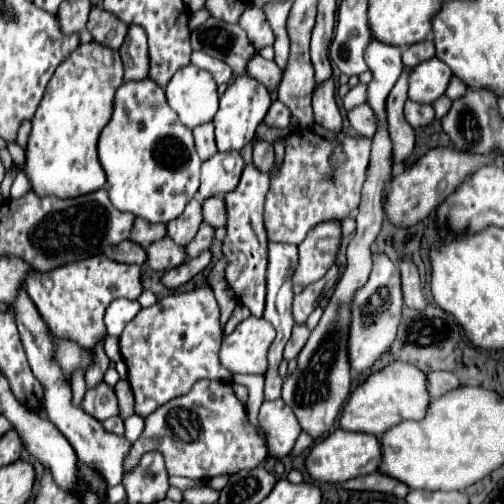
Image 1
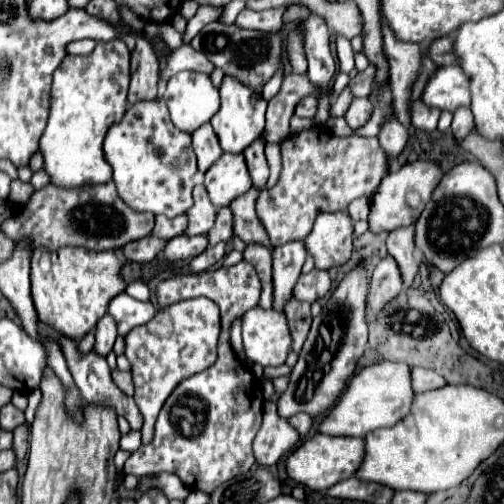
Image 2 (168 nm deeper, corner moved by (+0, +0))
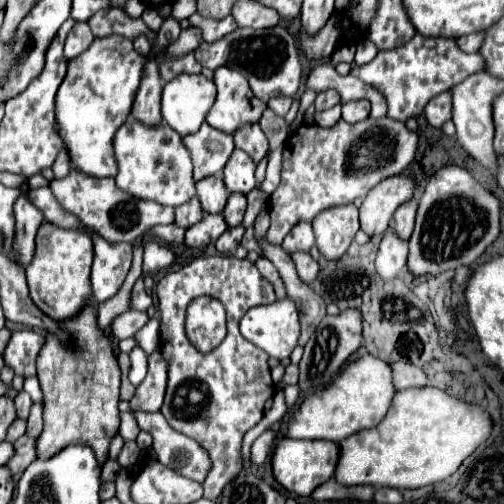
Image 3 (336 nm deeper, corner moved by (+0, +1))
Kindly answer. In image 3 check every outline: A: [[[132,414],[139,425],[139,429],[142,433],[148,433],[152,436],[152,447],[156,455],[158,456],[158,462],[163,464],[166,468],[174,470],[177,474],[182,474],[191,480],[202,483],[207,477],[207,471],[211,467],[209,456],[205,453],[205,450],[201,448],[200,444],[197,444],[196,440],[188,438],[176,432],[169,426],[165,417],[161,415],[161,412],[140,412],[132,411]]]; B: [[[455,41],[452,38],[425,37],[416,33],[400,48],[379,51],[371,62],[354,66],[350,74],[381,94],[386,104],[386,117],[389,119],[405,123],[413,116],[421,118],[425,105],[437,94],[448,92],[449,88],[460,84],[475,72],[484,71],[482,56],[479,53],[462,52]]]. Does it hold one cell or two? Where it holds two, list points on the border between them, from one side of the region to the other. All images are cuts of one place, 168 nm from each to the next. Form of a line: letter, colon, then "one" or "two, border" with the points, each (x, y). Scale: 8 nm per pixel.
A: one
B: one

